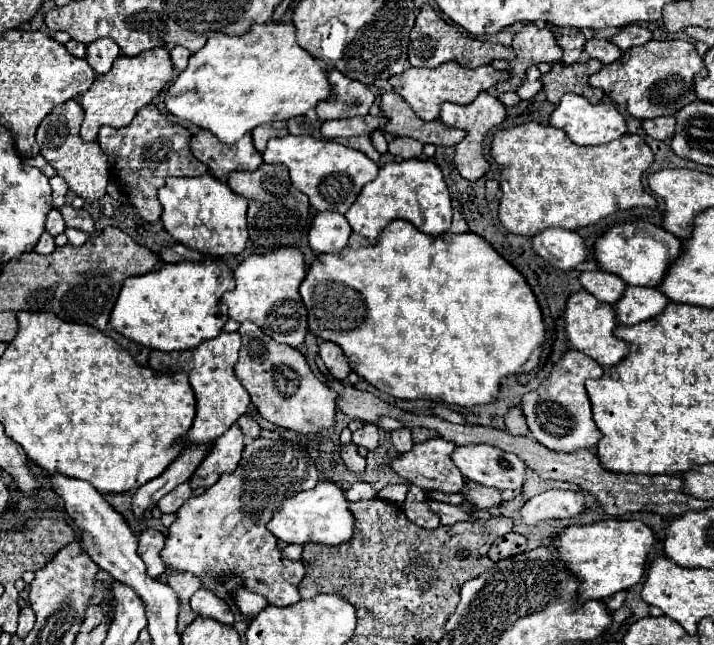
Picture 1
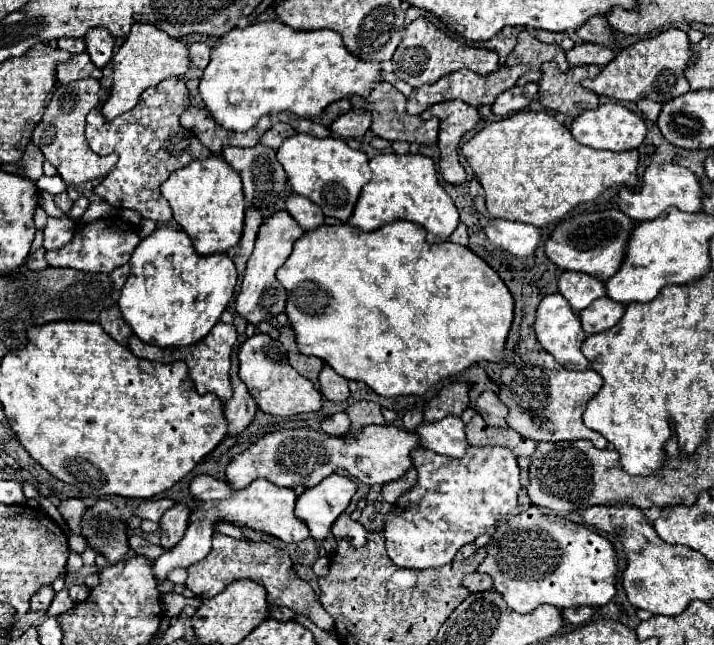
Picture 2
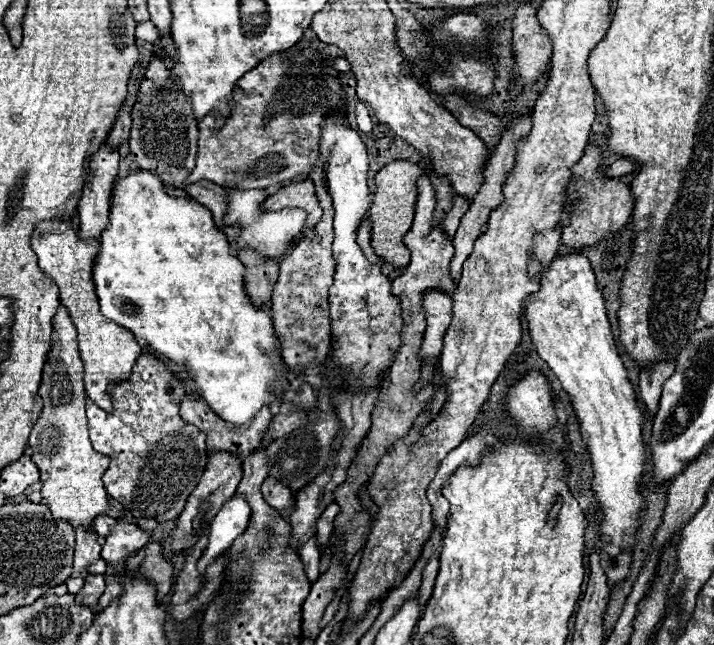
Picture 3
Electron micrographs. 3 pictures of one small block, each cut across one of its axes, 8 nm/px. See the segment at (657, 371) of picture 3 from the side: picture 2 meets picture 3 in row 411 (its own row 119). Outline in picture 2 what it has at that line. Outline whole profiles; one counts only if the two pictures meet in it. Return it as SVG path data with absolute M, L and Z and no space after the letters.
M640 100L640 102L636 102L636 106L638 106L638 110L642 112L642 116L644 116L646 120L652 120L652 122L658 120L658 114L660 114L660 110L662 110L662 106L660 106L658 102L654 102L654 100Z

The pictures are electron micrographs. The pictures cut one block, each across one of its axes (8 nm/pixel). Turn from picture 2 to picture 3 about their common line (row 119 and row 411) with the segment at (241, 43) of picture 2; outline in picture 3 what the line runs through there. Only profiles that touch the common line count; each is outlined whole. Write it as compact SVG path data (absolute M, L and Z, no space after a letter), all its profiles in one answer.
M144 170L130 172L114 186L110 226L104 230L94 266L102 314L184 370L214 414L234 426L244 426L262 406L272 408L278 402L272 382L290 372L282 360L282 340L274 330L272 310L258 308L248 298L244 264L232 254L226 234L212 220L212 212L196 200L168 196L162 186L164 182L156 174Z

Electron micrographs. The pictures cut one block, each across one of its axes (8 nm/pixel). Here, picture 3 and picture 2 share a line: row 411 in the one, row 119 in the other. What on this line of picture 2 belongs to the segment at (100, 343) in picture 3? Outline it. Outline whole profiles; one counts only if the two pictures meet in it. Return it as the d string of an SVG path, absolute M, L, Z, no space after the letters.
M134 24L128 38L124 40L124 44L118 48L118 52L112 58L114 80L112 80L108 100L100 106L100 114L106 120L114 120L116 116L132 110L138 104L140 94L146 88L156 86L164 78L182 76L188 70L188 66L190 64L188 64L188 46L186 44L168 36L166 32L156 30L150 24Z

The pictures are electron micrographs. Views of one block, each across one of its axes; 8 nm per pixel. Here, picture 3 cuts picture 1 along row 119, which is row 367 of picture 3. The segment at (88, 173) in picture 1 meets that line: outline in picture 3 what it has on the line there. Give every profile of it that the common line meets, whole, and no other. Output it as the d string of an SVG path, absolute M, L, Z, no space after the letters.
M60 306L54 316L52 348L48 364L44 366L40 396L44 400L44 408L40 420L32 428L28 446L32 452L32 462L40 468L40 480L44 484L42 498L56 520L64 520L74 528L82 526L92 530L94 520L108 514L108 494L102 484L102 474L108 470L110 458L94 452L90 444L84 410L84 368L82 360L78 358L76 328L64 306Z

